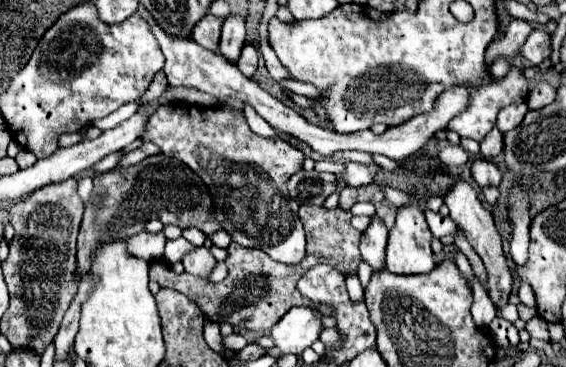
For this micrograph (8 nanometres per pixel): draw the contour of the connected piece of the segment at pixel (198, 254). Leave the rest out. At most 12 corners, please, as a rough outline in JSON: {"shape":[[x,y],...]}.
{"shape":[[207,247],[183,257],[187,273],[209,279],[217,261]]}

